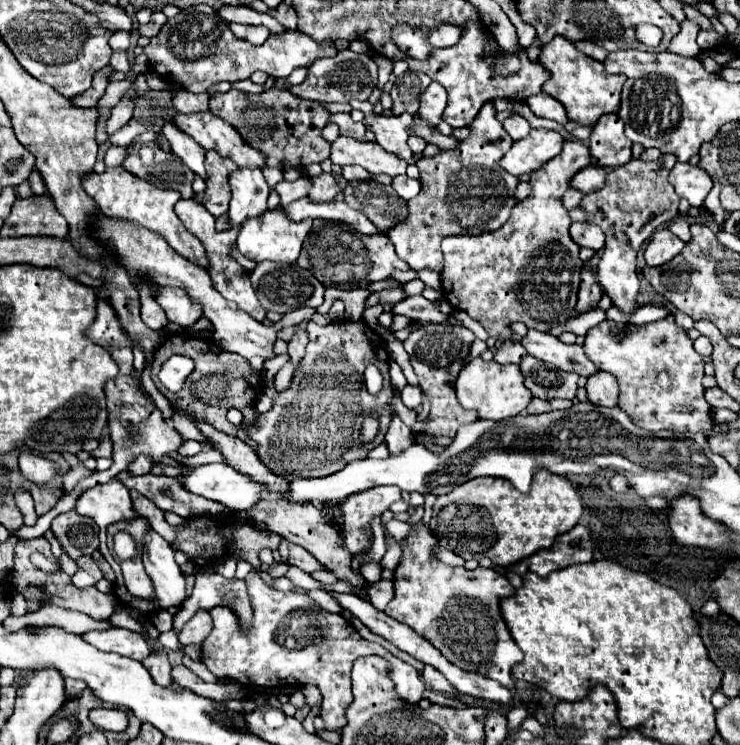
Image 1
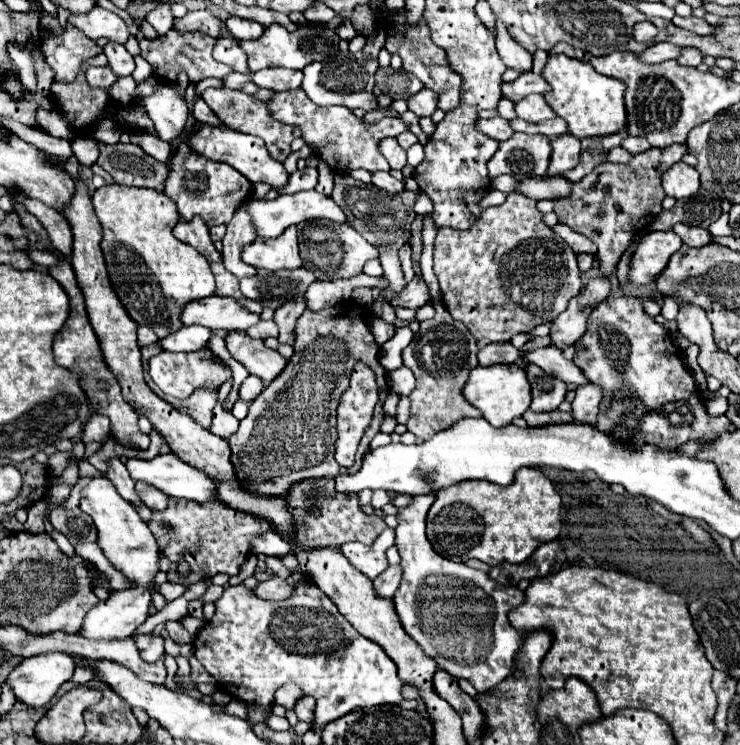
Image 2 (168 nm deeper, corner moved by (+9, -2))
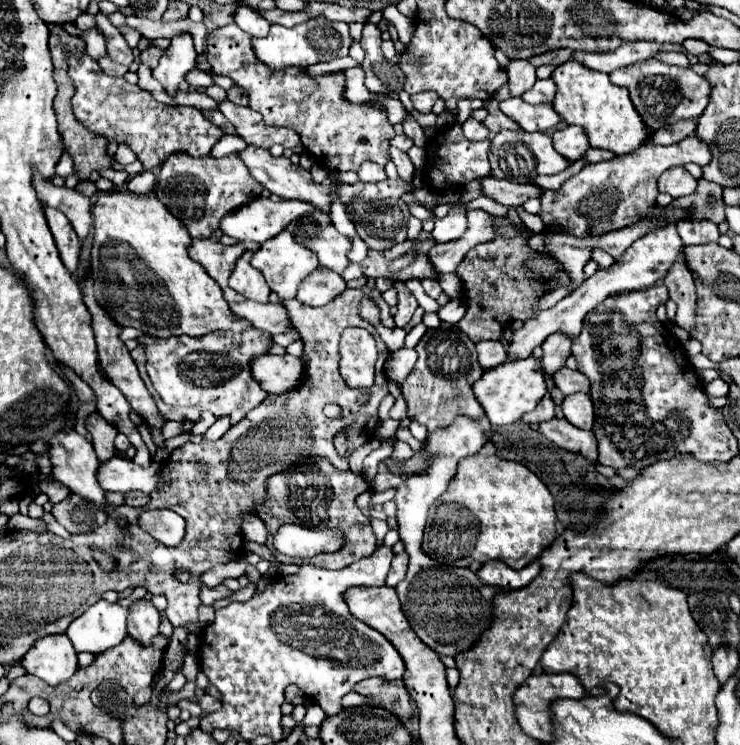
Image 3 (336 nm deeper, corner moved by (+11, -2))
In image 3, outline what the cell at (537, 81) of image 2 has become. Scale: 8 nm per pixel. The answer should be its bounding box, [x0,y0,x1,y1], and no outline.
[522,78,556,104]

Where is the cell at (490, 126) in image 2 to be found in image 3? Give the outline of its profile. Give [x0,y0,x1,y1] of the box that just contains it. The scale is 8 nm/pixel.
[462,118,488,142]

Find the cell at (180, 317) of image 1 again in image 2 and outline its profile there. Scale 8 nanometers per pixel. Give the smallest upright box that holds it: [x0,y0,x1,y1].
[182,296,258,330]

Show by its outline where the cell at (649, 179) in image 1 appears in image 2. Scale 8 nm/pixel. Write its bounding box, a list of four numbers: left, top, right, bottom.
[554,144,688,278]

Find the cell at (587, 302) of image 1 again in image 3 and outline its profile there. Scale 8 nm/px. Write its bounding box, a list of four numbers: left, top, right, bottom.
[542,334,572,378]

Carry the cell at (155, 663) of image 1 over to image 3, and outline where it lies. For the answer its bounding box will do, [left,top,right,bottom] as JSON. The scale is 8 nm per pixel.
[128,598,160,646]

